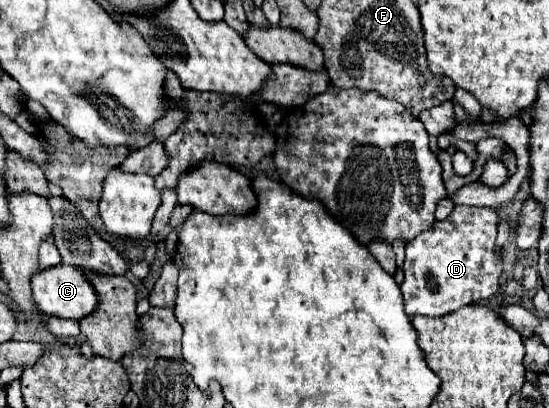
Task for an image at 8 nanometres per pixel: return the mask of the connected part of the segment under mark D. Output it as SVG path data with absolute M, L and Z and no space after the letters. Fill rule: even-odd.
M455 206L449 218L433 222L433 230L425 230L405 246L403 272L405 280L401 292L405 298L405 312L409 316L443 316L461 306L489 300L499 290L499 278L503 272L503 252L497 248L497 222L499 212L495 208L475 208L475 206Z

